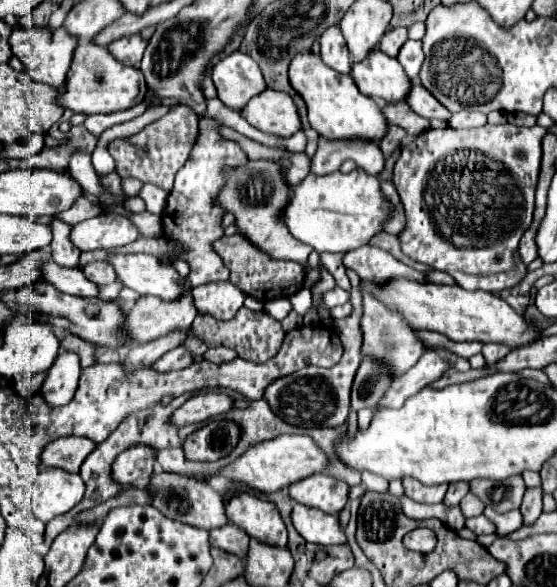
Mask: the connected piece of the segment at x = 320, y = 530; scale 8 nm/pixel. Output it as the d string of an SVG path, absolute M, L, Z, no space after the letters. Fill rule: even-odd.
M294 505L292 521L298 533L318 545L340 545L346 543L344 527L340 525L338 515L322 513L320 509L310 509L306 505Z

